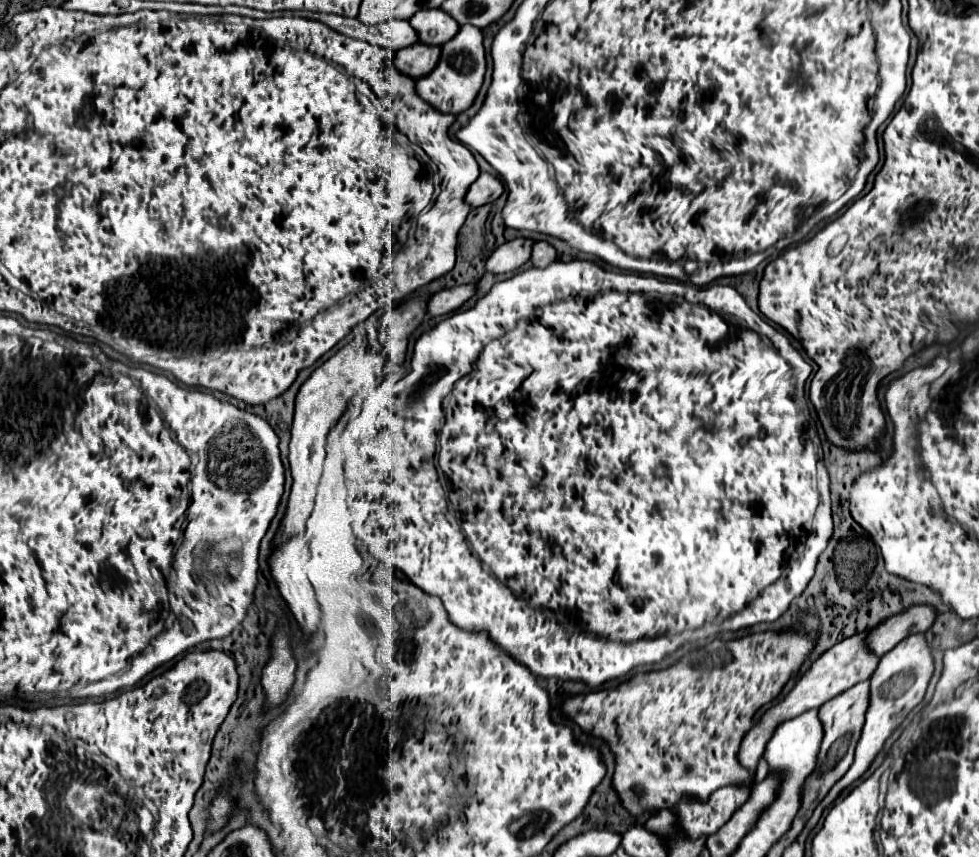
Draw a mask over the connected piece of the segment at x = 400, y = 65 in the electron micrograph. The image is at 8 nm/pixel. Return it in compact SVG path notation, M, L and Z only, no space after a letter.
M416 42L414 46L396 52L396 68L412 78L418 78L418 74L428 74L434 68L434 62L438 62L438 50L440 46Z

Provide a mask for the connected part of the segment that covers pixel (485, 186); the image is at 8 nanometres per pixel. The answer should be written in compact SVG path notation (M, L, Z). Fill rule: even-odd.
M482 172L480 178L468 188L468 194L466 194L466 202L472 206L472 208L478 208L478 206L484 206L488 202L494 202L500 194L504 192L504 186L498 178Z

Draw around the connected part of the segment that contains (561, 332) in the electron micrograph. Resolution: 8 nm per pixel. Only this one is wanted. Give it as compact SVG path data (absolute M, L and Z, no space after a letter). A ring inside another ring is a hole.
M556 260L556 262L552 262L546 268L528 268L528 270L520 272L520 274L508 278L508 280L496 282L492 286L492 290L486 296L478 298L478 302L470 310L458 312L458 314L442 320L432 330L424 332L416 340L416 344L414 344L412 358L410 358L410 372L404 378L400 378L398 382L392 382L388 386L386 386L386 382L382 382L380 386L376 386L374 390L370 390L368 396L362 400L362 408L360 408L358 416L352 416L348 420L348 424L346 424L340 440L342 440L342 452L344 452L348 508L352 512L354 534L366 544L366 548L370 550L370 554L380 563L386 564L390 568L398 568L398 570L406 575L410 582L414 582L414 586L418 586L420 590L426 590L426 594L430 594L430 596L438 596L442 600L444 610L446 610L446 614L448 614L448 618L450 618L450 622L454 626L458 626L462 630L486 630L494 642L498 642L506 652L514 654L514 658L518 658L518 662L526 664L530 670L534 670L536 676L542 676L542 678L556 678L556 680L562 680L562 682L576 680L576 682L584 682L590 688L600 688L600 686L604 686L610 680L626 676L636 666L660 664L662 660L666 660L670 654L674 654L684 644L696 644L700 640L712 638L722 632L738 632L742 628L748 628L748 626L754 626L754 624L760 624L760 622L774 622L774 620L778 620L788 610L790 602L798 594L802 594L804 588L808 586L808 582L812 580L812 576L816 572L816 564L820 560L820 554L826 550L826 546L830 542L830 536L832 536L832 530L834 530L830 504L820 504L818 480L816 480L818 454L816 454L814 446L808 446L808 442L804 438L804 422L806 422L806 418L804 418L804 414L802 414L802 410L798 406L798 400L796 400L798 378L806 378L808 372L796 370L796 366L808 366L808 364L802 360L802 356L790 344L790 340L782 332L778 332L776 328L772 328L770 324L766 324L750 308L750 304L746 302L746 298L742 294L738 294L732 286L712 284L712 286L698 288L698 286L690 286L690 284L682 284L682 282L674 282L674 280L660 280L660 278L654 278L654 276L636 276L636 274L626 274L626 272L622 272L622 274L608 272L608 270L604 270L604 268L600 268L600 266L592 264L592 262L582 262L582 260L572 260L572 262L560 262L560 260ZM446 394L450 394L450 400L448 400L448 404L446 404L446 408L442 412L442 398ZM436 442L440 442L438 468L442 470L442 476L444 476L442 484L438 480L438 472L436 472L436 466L434 466ZM672 616L676 620L672 624L674 628L666 626ZM662 630L682 630L682 632L692 630L692 636L668 636L668 634L662 634Z

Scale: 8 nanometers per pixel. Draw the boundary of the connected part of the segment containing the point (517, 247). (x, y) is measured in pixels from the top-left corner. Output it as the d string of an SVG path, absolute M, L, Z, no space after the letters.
M516 238L516 240L510 240L510 242L498 246L486 262L486 272L508 274L508 272L518 270L524 262L530 260L530 246L532 244L534 244L534 240Z

